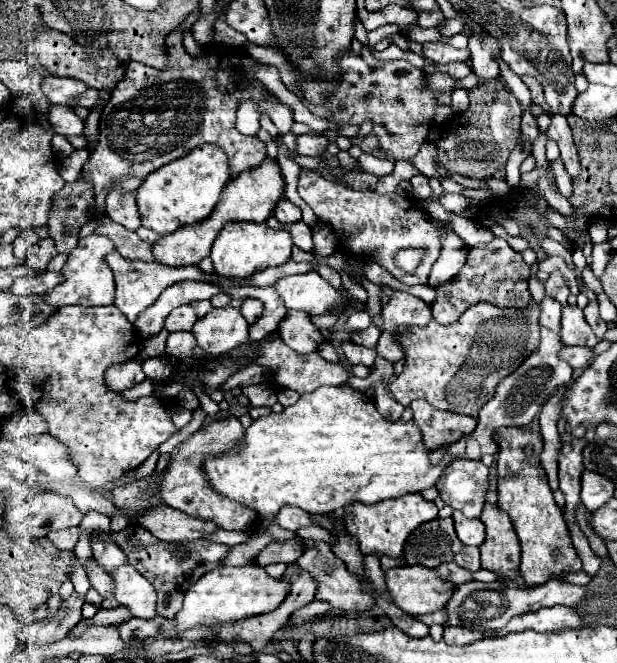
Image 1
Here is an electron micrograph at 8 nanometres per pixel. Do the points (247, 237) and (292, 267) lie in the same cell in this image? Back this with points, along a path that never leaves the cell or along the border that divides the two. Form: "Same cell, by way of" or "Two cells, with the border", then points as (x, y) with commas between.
Two cells, with the border (214, 273), (225, 278), (246, 278), (254, 275), (254, 273), (265, 270), (265, 268), (281, 266), (281, 264), (285, 264), (285, 262), (291, 259)

